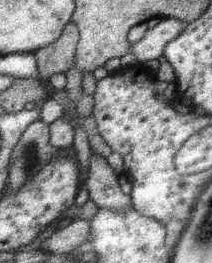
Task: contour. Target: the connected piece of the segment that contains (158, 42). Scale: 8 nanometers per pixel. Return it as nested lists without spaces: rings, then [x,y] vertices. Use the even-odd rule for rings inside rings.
[[[164,17],[158,25],[148,29],[138,43],[130,45],[130,53],[136,57],[136,63],[146,63],[150,59],[158,59],[160,55],[164,55],[166,43],[170,39],[176,39],[186,25],[188,23],[184,23],[180,19]]]

